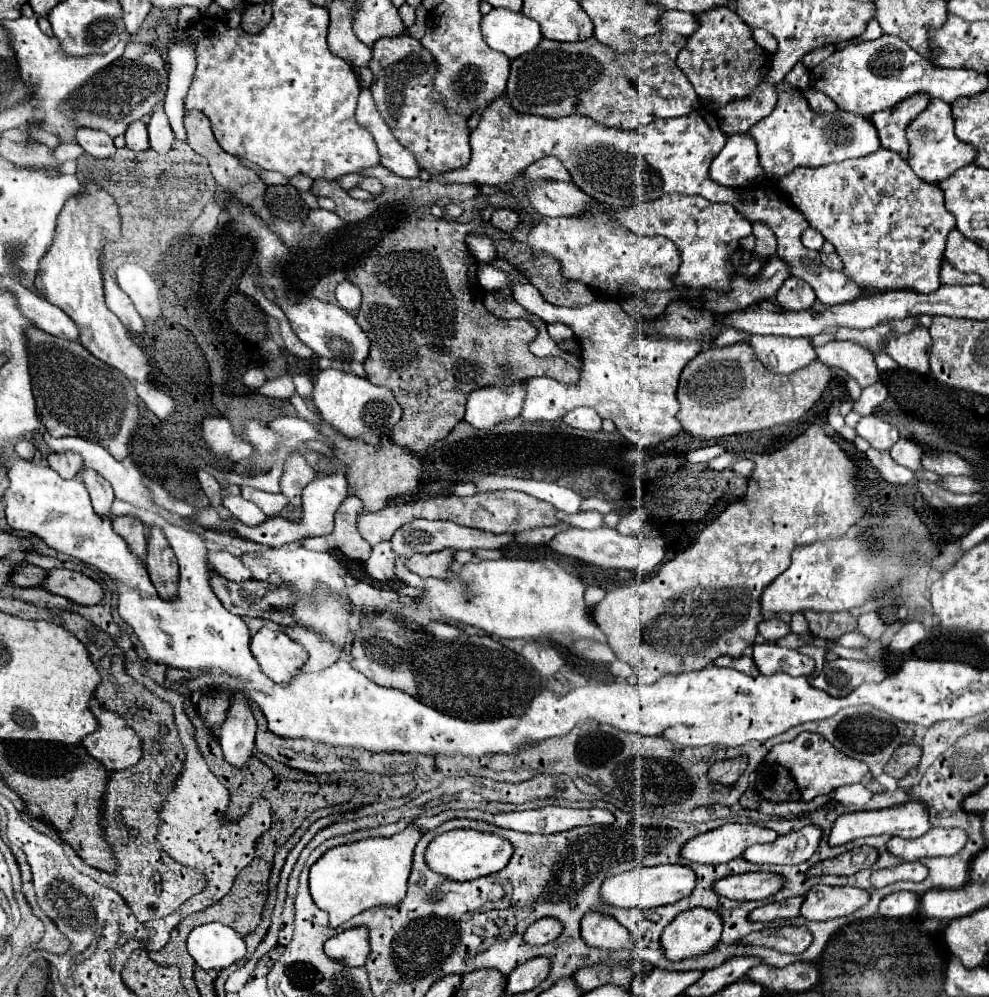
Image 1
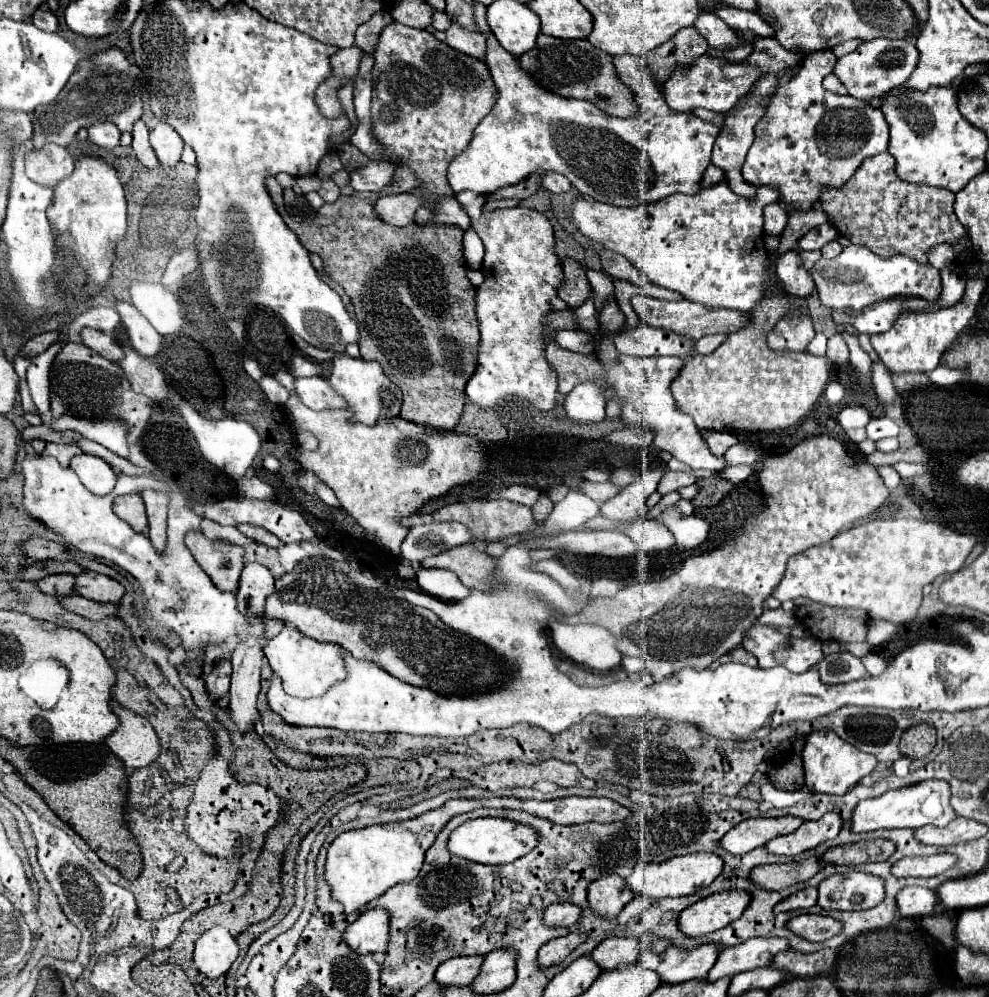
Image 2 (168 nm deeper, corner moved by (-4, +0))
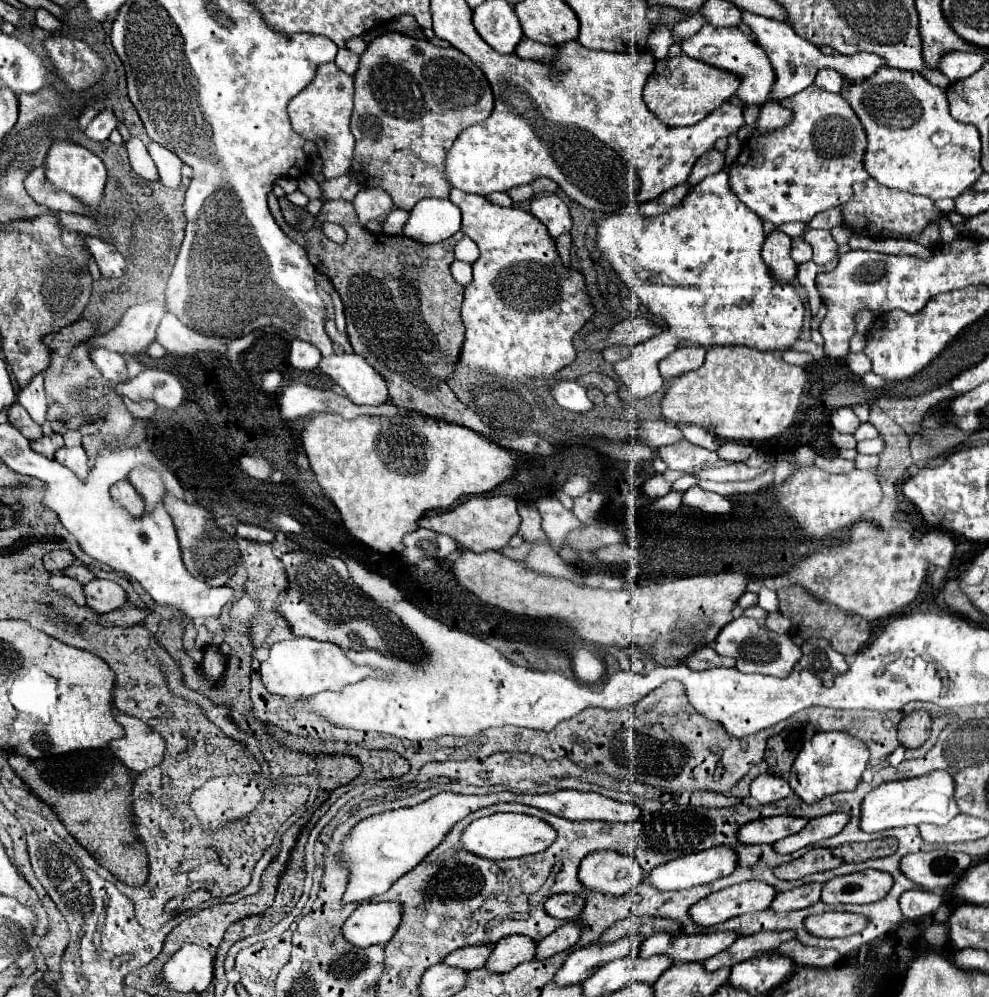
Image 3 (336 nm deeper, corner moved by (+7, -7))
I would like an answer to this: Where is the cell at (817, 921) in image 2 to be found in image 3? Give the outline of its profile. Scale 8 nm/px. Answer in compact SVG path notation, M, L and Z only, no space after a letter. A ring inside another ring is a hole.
M819 913L809 915L803 921L803 927L815 937L847 937L859 933L865 927L867 919L855 913Z

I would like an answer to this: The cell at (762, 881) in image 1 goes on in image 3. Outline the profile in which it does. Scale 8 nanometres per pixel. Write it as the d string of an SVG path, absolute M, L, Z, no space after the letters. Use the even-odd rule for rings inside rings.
M809 849L803 857L789 861L785 865L779 865L775 869L775 877L785 879L785 881L797 881L797 879L803 879L805 875L811 875L817 871L835 869L841 863L843 861L839 857L833 857L829 849Z

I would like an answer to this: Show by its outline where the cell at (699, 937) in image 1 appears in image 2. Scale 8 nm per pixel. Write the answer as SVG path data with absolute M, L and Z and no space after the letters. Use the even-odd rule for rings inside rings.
M726 890L702 898L680 912L680 930L686 936L702 936L724 928L742 916L752 896L746 890Z

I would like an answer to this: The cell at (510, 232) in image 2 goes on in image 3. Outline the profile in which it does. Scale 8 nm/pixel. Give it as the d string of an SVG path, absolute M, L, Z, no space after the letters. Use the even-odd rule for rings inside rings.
M451 189L449 199L463 213L461 231L479 247L473 289L465 289L461 309L467 329L461 365L533 389L535 381L553 377L577 357L573 335L595 311L585 293L585 277L561 265L555 241L531 213L499 207L459 189Z

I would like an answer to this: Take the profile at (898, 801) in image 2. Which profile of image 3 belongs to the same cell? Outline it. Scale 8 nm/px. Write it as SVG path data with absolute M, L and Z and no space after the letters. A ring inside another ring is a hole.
M933 771L929 775L917 779L905 779L895 783L883 783L881 787L873 789L865 795L861 803L861 817L859 829L865 833L875 833L893 827L907 827L907 825L947 825L959 813L955 799L953 799L953 779L949 773Z

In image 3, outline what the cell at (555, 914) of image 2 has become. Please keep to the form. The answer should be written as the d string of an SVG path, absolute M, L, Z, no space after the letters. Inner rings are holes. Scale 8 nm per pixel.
M553 895L545 901L545 911L561 921L571 921L575 919L581 911L583 911L583 899L581 897L573 897L573 895Z

